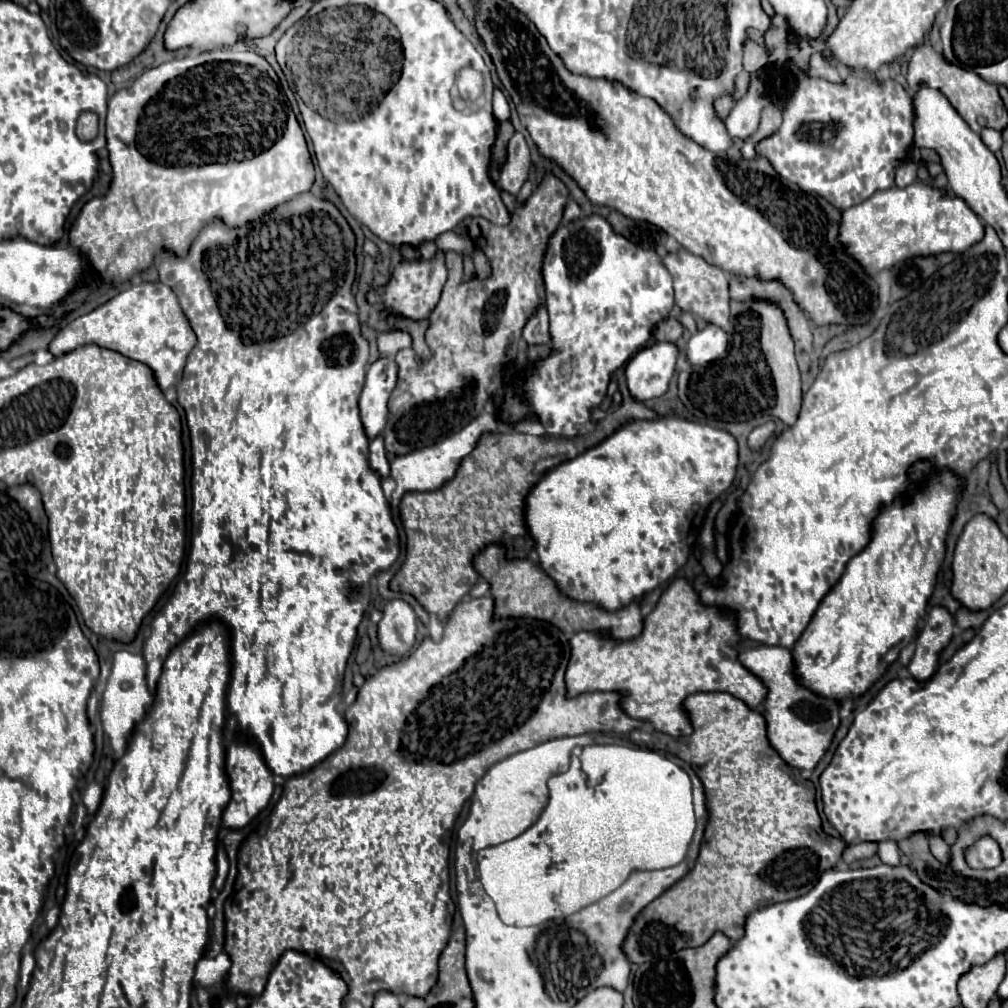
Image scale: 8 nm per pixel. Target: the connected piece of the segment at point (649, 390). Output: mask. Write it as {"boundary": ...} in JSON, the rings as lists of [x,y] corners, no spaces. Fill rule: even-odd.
{"boundary":[[[659,342],[639,350],[625,366],[625,380],[637,402],[659,398],[675,372],[679,350],[671,342]]]}

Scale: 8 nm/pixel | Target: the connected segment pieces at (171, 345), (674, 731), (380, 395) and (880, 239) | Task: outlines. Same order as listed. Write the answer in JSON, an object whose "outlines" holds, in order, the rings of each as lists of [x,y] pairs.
{"outlines":[[[[135,282],[125,290],[121,290],[109,302],[95,308],[93,312],[83,314],[71,320],[67,326],[63,326],[55,334],[49,350],[59,356],[85,344],[97,344],[103,348],[119,350],[127,358],[141,360],[155,372],[157,384],[163,390],[167,390],[181,378],[185,360],[193,350],[193,346],[197,344],[197,336],[189,326],[189,320],[185,318],[175,292],[167,284]]],[[[673,580],[671,586],[661,594],[657,606],[651,614],[643,618],[643,632],[629,642],[617,642],[605,638],[597,632],[579,632],[571,636],[571,658],[565,670],[565,686],[567,698],[575,698],[583,692],[617,692],[619,706],[629,718],[649,722],[657,732],[683,738],[691,734],[689,718],[685,710],[681,710],[681,702],[685,696],[695,692],[727,692],[739,700],[743,700],[751,710],[759,708],[765,700],[765,686],[763,682],[745,670],[737,662],[741,636],[735,628],[733,616],[723,616],[717,608],[699,604],[697,592],[685,580]]],[[[377,358],[367,368],[365,386],[359,398],[361,420],[369,438],[375,438],[387,424],[387,402],[397,384],[395,358]]],[[[913,182],[905,188],[893,186],[889,190],[879,190],[865,202],[843,210],[837,234],[837,240],[843,244],[845,254],[855,258],[861,264],[861,268],[873,278],[881,270],[893,268],[895,264],[901,264],[909,258],[935,256],[943,252],[965,252],[973,244],[981,242],[981,238],[983,238],[983,222],[979,220],[977,214],[973,214],[973,210],[969,210],[969,206],[965,206],[961,198],[949,198],[945,192],[923,182]]]]}

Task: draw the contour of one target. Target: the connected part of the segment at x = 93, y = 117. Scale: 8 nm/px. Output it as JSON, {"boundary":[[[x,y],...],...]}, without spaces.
{"boundary":[[[91,111],[84,112],[77,120],[76,134],[81,141],[91,141],[98,134],[98,116]]]}

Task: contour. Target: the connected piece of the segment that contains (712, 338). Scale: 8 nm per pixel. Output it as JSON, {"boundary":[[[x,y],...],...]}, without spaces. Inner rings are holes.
{"boundary":[[[707,324],[703,330],[689,338],[685,356],[693,366],[705,366],[721,358],[721,354],[725,352],[725,342],[727,334],[721,328]]]}

